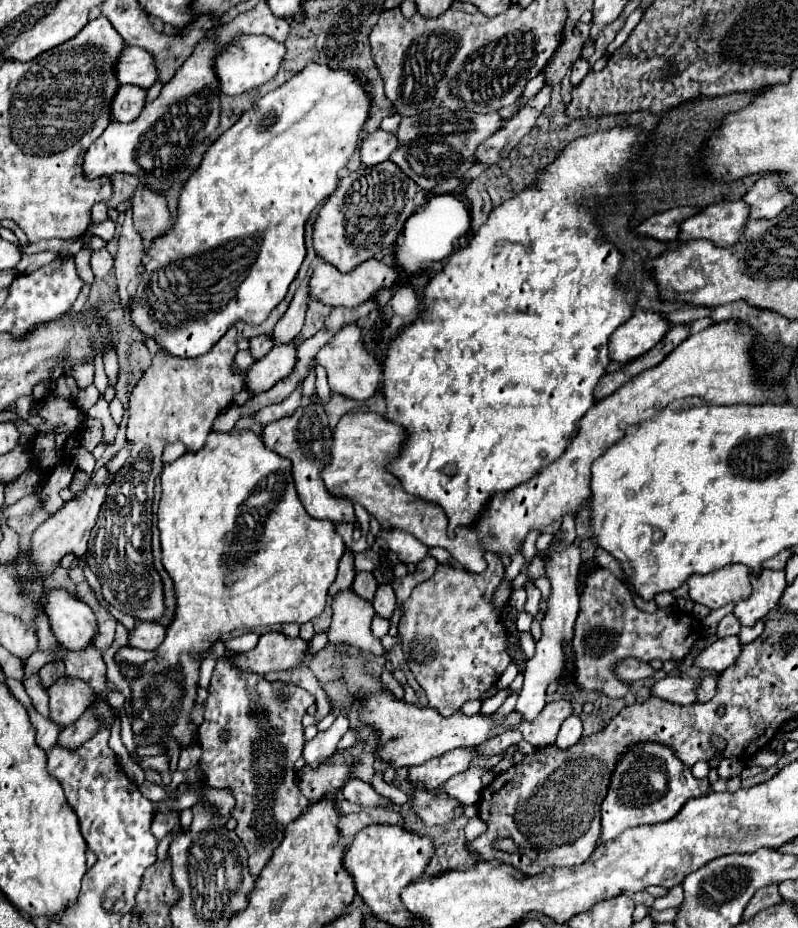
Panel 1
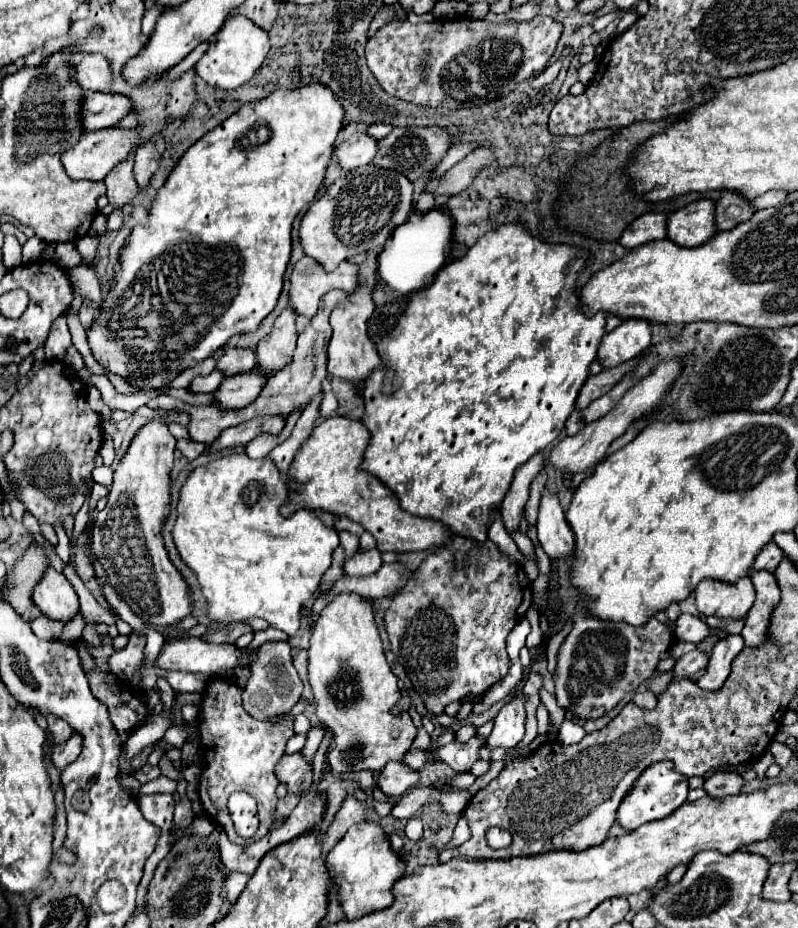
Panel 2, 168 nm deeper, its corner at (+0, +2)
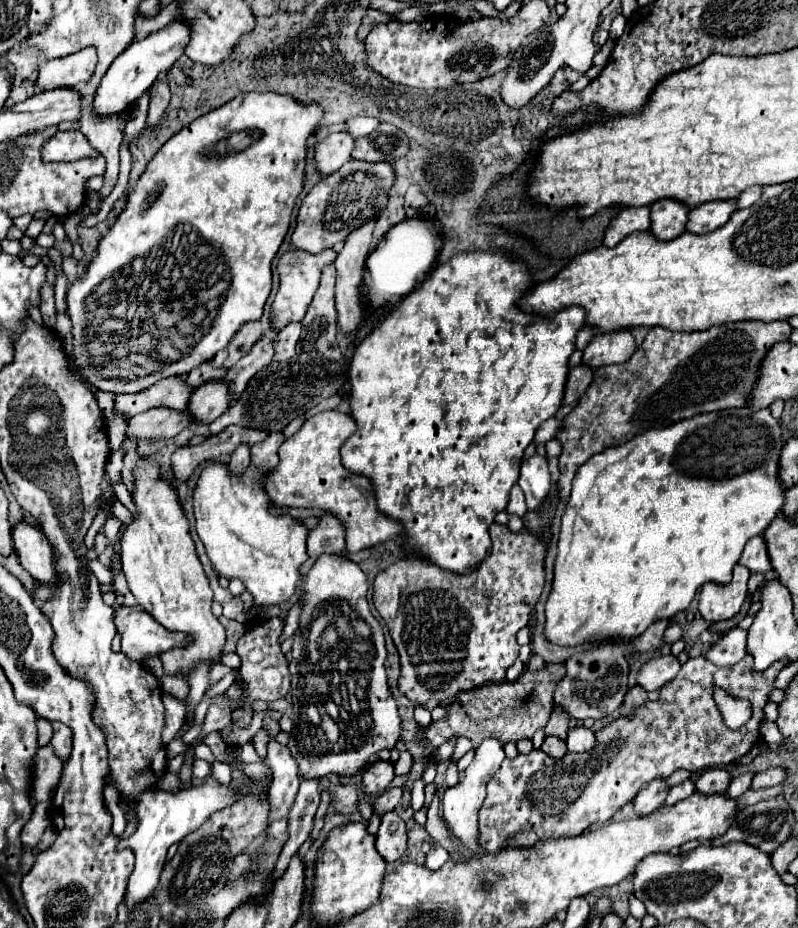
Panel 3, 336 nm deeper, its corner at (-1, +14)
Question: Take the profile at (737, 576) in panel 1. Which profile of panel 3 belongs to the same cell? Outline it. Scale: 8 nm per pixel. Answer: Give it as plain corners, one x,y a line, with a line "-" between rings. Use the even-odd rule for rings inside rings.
738,563
734,567
734,579
730,583
726,585
714,581
704,583
698,595
698,605
700,605
698,609
702,617
710,623
734,617
746,601
748,579
750,579
750,569

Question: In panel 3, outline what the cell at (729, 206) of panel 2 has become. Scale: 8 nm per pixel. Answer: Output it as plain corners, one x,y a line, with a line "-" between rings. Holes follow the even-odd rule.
736,199
726,201
708,201
690,211
690,221
686,223
686,231
690,233
710,233
722,227
728,217
738,209

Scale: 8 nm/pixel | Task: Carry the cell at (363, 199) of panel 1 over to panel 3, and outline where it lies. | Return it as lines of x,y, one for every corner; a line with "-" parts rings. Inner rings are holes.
348,161
342,169
318,181
304,197
296,219
296,229
292,233
292,245
308,253
322,253
324,249
334,247
334,243
344,241
354,229
366,225
368,221
376,221
388,205
388,191
394,181
396,173
390,163

